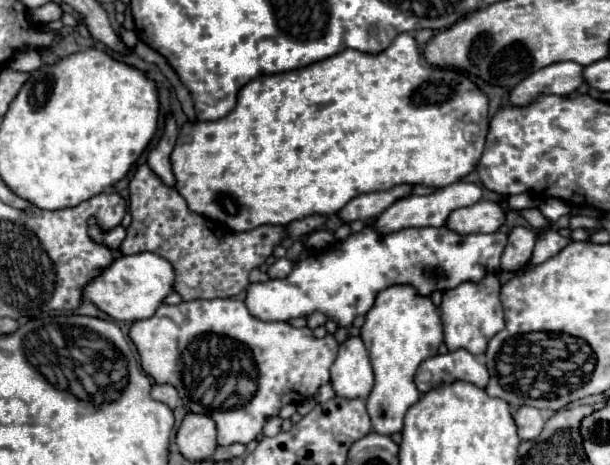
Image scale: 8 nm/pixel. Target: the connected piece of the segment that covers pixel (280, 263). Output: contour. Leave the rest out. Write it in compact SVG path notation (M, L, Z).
M284 257L284 259L276 259L276 261L268 267L268 275L274 277L274 279L276 279L276 277L278 277L278 279L284 279L284 277L290 275L292 267L294 267L294 263L288 261L286 257Z

